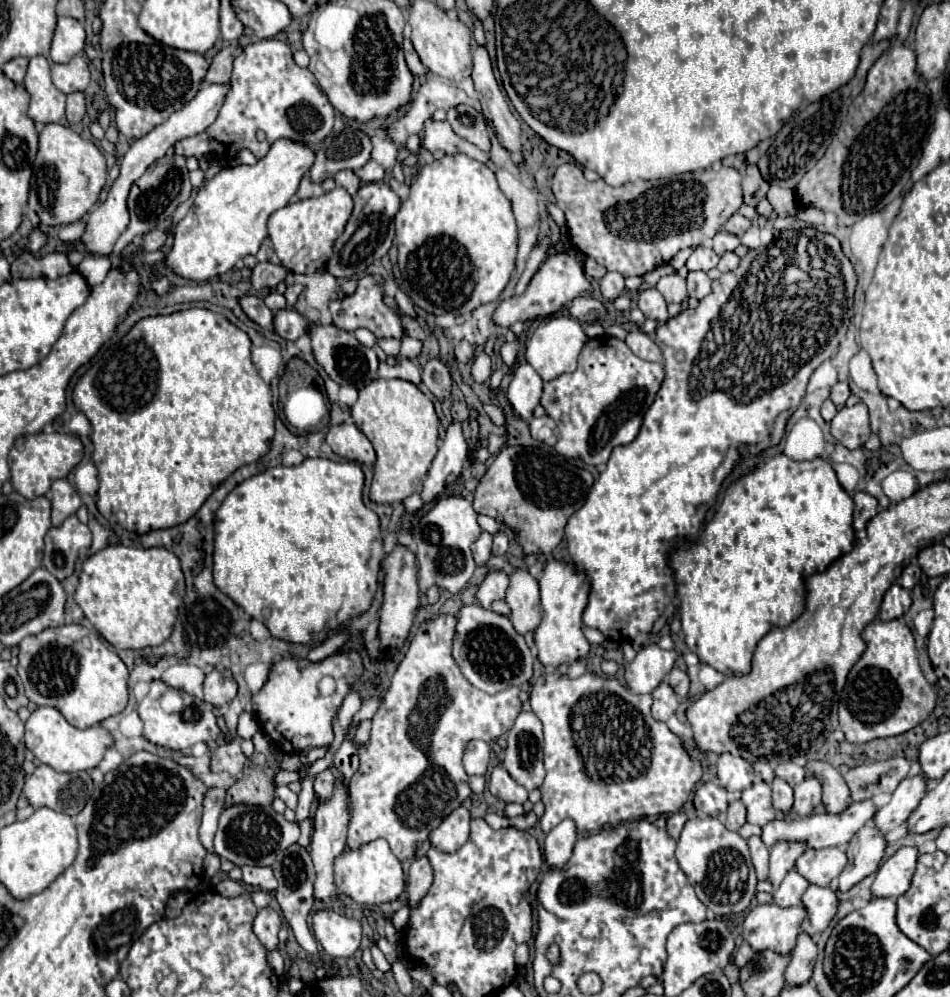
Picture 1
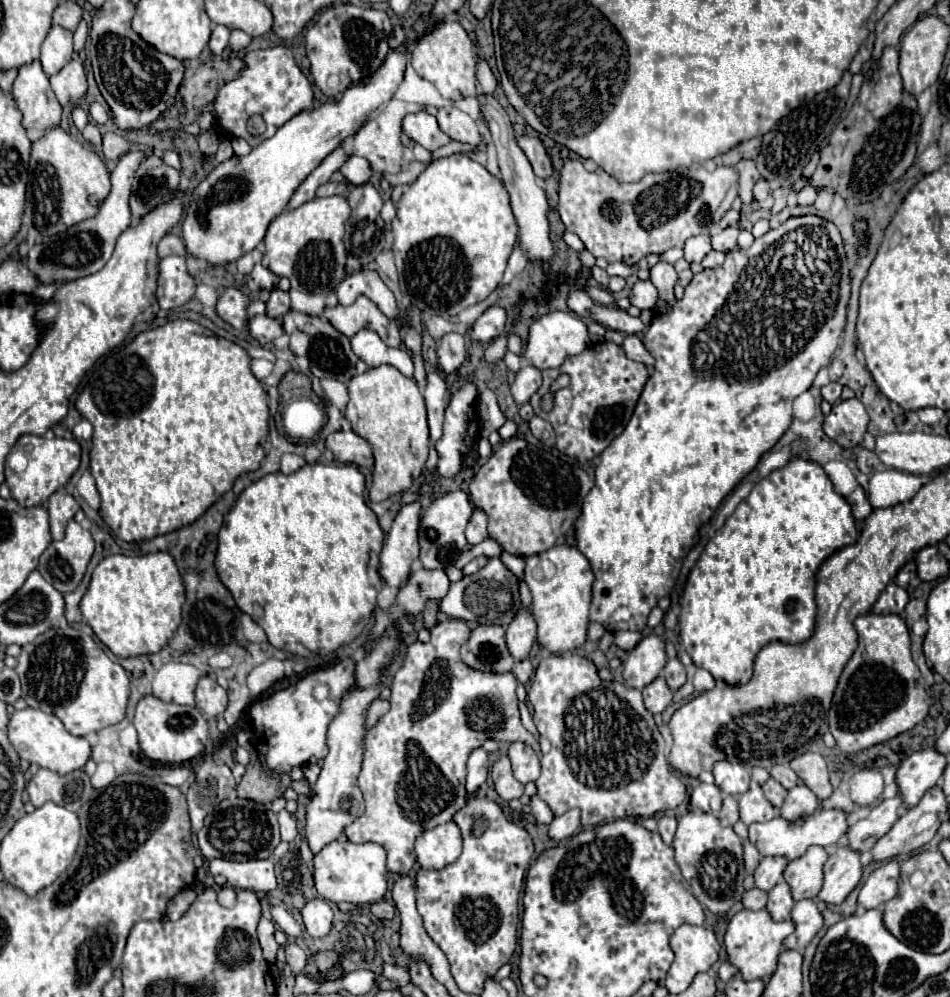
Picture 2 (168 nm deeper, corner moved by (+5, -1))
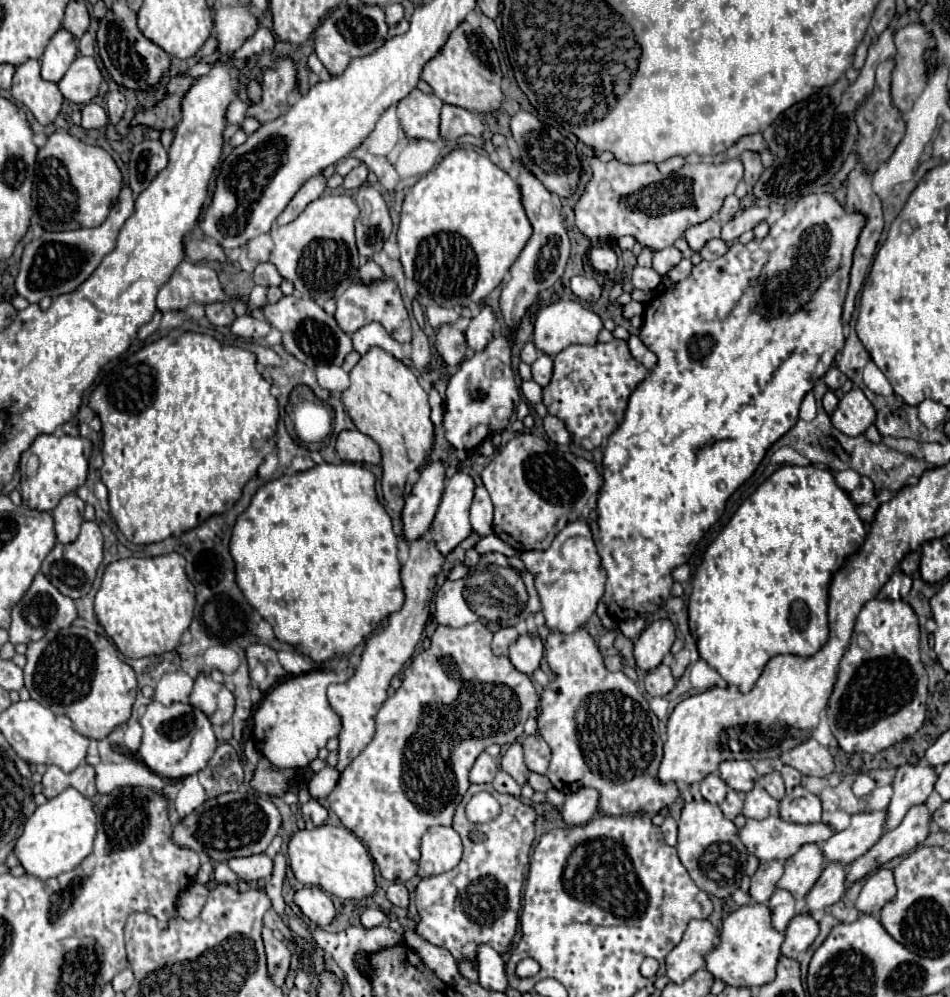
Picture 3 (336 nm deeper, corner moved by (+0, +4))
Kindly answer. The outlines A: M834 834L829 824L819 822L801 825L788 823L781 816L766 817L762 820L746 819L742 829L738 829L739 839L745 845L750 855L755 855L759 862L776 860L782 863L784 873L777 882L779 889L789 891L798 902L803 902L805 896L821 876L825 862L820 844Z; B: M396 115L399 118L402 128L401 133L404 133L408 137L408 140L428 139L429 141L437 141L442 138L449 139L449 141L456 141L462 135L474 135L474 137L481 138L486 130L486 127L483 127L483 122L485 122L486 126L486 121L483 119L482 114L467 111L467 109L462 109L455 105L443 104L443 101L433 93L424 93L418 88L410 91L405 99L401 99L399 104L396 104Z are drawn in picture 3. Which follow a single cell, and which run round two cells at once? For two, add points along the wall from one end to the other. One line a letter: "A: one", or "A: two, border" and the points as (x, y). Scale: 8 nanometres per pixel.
A: two, border (819, 844), (810, 842), (802, 845), (782, 863)
B: two, border (444, 104), (440, 108), (439, 114), (440, 137)

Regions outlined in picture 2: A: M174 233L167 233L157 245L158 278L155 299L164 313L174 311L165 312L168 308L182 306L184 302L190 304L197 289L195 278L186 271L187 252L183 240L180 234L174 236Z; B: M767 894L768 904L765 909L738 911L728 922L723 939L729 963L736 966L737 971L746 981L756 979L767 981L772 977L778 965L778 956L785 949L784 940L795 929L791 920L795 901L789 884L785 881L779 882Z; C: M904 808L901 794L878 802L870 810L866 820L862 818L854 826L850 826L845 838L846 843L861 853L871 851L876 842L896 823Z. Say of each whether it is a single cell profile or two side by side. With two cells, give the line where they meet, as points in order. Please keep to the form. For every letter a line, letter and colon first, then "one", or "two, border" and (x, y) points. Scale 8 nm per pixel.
A: two, border (185, 257), (183, 255), (171, 254), (165, 255), (158, 260)
B: two, border (765, 909), (774, 919), (790, 919)
C: one

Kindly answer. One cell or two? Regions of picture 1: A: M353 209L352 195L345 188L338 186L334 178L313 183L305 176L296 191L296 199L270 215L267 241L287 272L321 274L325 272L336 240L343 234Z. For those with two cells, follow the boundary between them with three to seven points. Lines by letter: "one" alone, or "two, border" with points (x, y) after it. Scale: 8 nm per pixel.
A: two, border (337, 186), (318, 196), (296, 199)

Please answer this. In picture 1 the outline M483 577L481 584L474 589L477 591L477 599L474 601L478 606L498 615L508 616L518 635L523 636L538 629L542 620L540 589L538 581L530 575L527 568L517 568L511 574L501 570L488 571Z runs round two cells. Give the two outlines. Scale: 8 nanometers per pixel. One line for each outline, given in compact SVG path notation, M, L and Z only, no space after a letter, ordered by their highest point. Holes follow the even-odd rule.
M517 568L510 574L510 584L506 592L506 602L510 607L510 623L518 635L534 632L542 620L540 589L527 568Z
M501 570L488 571L483 575L483 581L475 587L478 606L493 611L498 615L509 616L510 607L506 602L506 592L510 584L510 574Z

